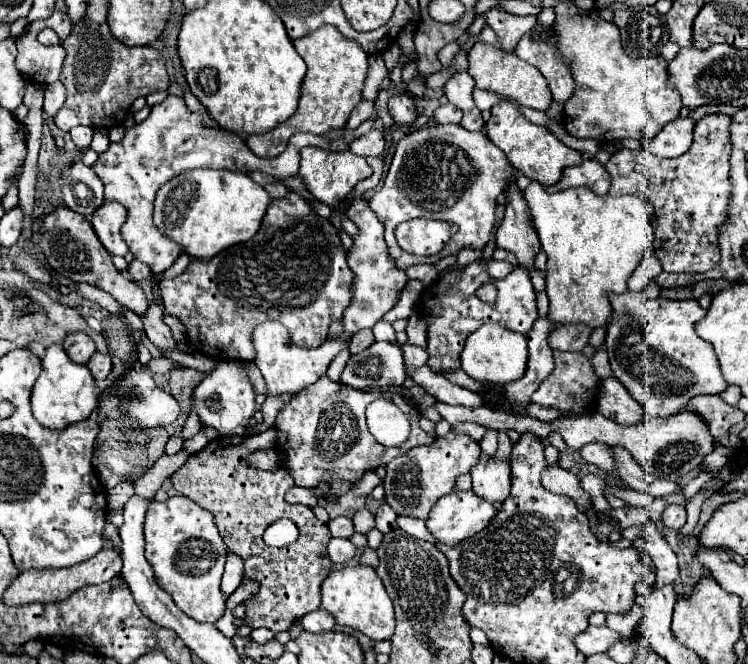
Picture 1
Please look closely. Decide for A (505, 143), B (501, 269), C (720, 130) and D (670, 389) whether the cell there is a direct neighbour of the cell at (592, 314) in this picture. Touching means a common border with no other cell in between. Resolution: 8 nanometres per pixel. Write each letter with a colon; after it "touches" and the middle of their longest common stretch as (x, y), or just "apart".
A: touches (538, 182)
B: apart
C: touches (650, 205)
D: touches (612, 306)

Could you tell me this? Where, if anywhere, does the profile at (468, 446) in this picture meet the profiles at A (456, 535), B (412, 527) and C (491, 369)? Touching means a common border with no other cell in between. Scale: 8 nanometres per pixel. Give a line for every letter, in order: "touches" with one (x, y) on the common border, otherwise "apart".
A: touches (436, 502)
B: touches (412, 517)
C: apart

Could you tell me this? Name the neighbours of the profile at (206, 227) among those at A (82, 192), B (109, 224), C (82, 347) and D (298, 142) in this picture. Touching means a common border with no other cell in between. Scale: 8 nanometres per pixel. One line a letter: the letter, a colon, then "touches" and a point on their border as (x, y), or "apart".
A: apart
B: apart
C: apart
D: touches (174, 177)

